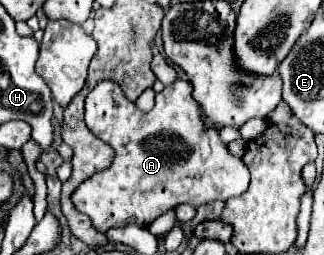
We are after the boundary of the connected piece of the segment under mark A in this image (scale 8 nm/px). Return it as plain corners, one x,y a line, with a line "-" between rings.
181,78
155,94
155,106
149,112
141,112
133,102
129,102
123,90
113,86
111,80
101,80
85,100
85,122
97,138
107,140
107,144
115,150
113,164
107,170
83,180
71,194
75,210
87,214
99,232
127,224
147,228
157,216
165,214
177,204
199,206
213,200
227,202
233,196
241,196
249,188
249,170
245,162
227,150
227,144
219,138
217,130
211,128
209,134
201,120
201,108
191,96
189,82

